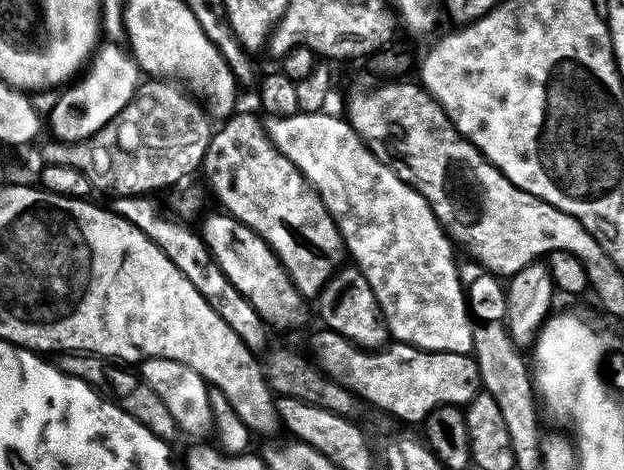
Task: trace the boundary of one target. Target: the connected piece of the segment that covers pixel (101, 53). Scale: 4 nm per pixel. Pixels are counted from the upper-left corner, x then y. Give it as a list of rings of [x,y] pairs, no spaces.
[[[100,45],[86,73],[74,85],[67,88],[72,90],[62,91],[63,99],[56,104],[51,118],[49,114],[50,129],[52,126],[61,141],[90,143],[91,139],[100,134],[114,118],[125,112],[125,108],[139,93],[141,85],[139,64],[124,47],[123,50],[119,46]]]

